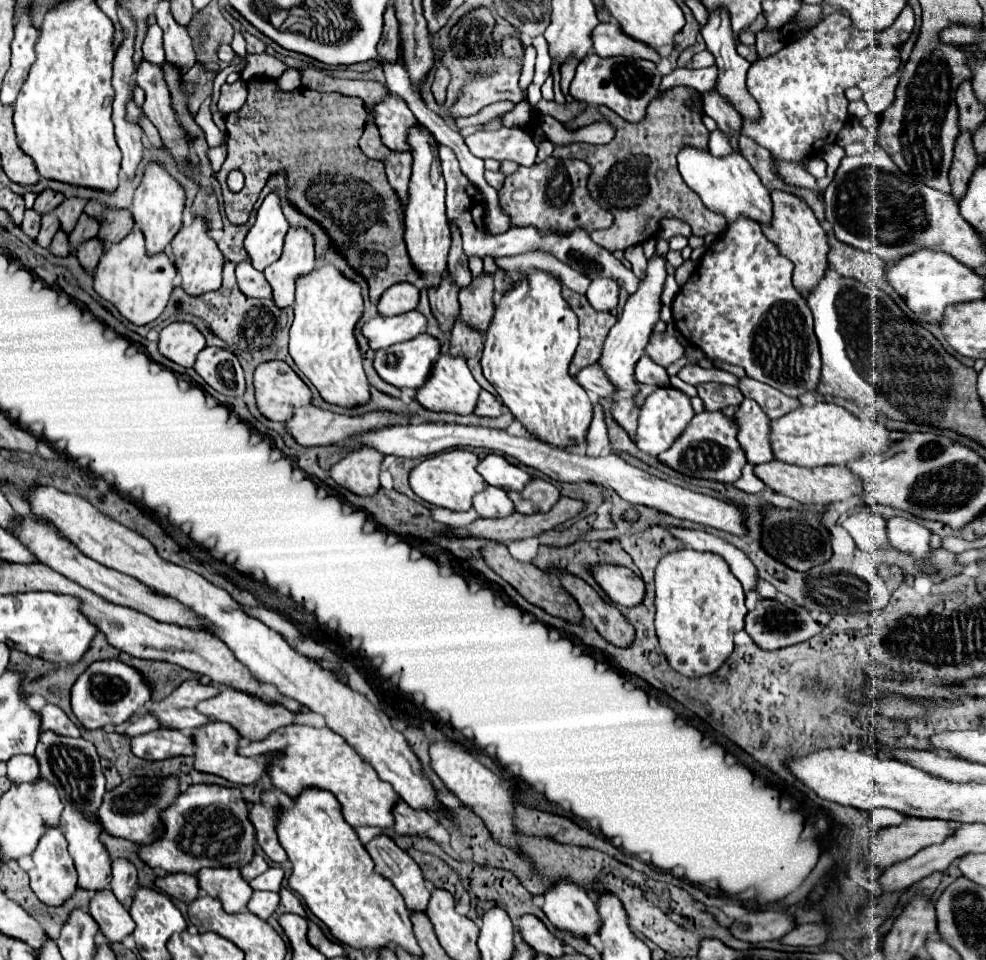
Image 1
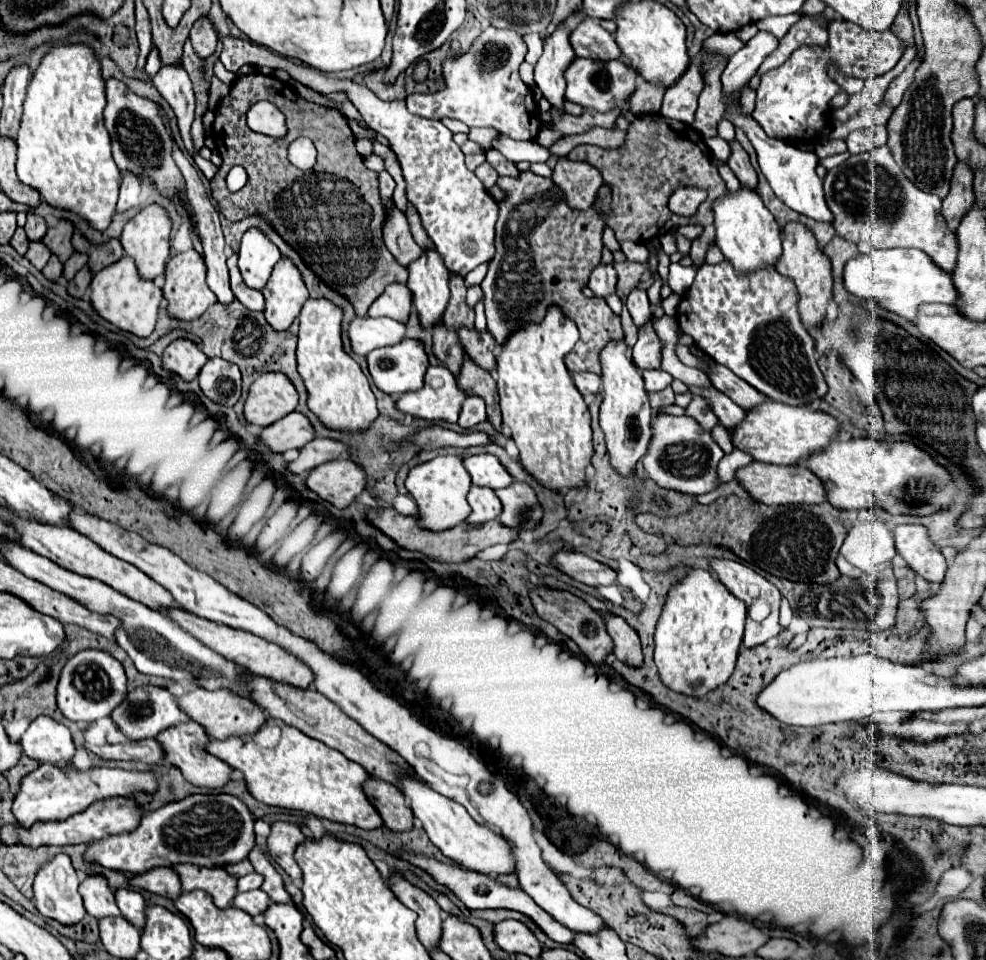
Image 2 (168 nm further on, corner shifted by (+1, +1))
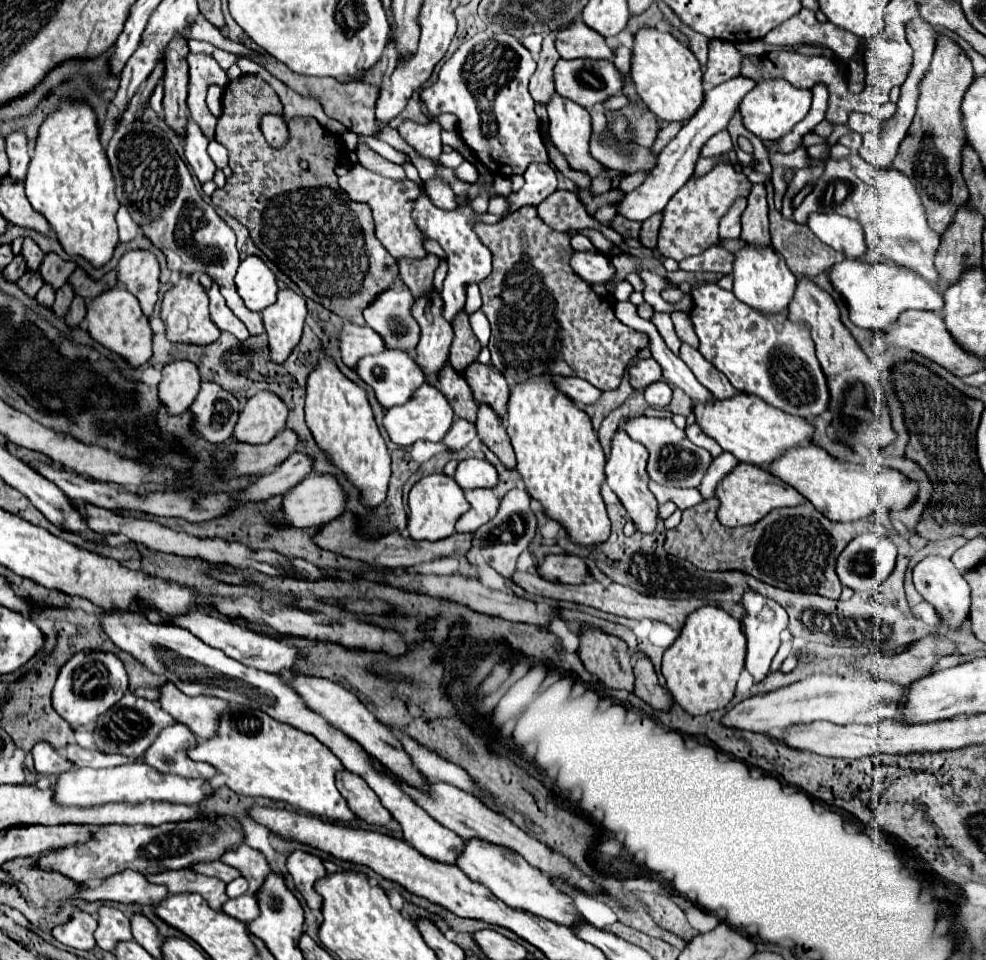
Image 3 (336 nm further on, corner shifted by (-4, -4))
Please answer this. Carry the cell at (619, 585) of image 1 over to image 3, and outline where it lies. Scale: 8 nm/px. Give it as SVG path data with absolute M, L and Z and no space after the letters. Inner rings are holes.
M559 554L559 556L545 556L539 564L539 576L547 578L549 582L561 584L581 584L589 580L589 572L585 570L585 562L577 556Z

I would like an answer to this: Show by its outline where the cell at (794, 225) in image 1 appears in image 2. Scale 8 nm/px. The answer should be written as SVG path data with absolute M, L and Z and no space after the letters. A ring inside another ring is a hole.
M786 223L782 229L782 259L778 259L778 273L794 279L798 289L798 311L806 329L816 327L828 307L828 297L832 293L832 265L824 251L818 251L818 243L814 243L814 233L808 231L804 223Z

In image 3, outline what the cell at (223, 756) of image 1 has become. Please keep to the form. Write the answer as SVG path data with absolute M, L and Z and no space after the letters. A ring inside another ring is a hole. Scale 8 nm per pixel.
M183 724L163 728L157 740L147 748L143 762L163 774L177 774L183 778L211 780L217 770L207 762L193 762L187 758L187 748L195 744L195 736Z

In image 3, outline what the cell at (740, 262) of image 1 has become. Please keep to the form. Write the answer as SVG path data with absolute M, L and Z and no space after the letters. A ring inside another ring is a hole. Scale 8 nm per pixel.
M717 284L697 286L691 296L693 296L693 308L689 316L693 322L695 334L699 336L697 350L719 372L723 372L739 392L755 394L763 398L767 404L799 418L811 418L825 412L827 400L829 400L829 388L827 388L825 374L821 372L821 366L815 358L815 348L813 348L809 330L803 328L803 324L791 322L787 318L787 312L779 316L759 316L759 312L753 312L753 308L737 300L733 292L727 292Z

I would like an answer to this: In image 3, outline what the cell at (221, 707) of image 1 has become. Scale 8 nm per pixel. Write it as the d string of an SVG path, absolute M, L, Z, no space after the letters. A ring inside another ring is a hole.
M173 682L159 686L159 706L177 722L185 724L197 738L217 734L217 714L227 708L227 702L213 696L185 696Z

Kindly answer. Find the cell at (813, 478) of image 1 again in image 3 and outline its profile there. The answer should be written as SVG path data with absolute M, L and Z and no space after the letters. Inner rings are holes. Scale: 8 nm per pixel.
M737 464L733 472L729 472L715 488L719 508L717 508L717 520L723 526L747 526L759 522L765 514L769 514L775 508L783 506L799 506L805 502L805 498L791 488L789 484L781 482L779 478L771 476L767 470L753 466L753 464Z

